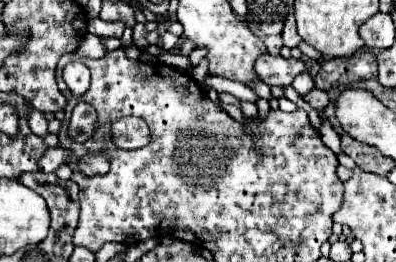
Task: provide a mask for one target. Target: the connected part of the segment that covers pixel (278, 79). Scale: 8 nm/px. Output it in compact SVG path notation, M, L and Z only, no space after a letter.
M261 55L255 63L255 71L257 75L263 79L263 83L267 83L269 87L279 85L279 87L289 87L293 83L293 79L307 71L307 65L301 59L285 59L281 55Z

